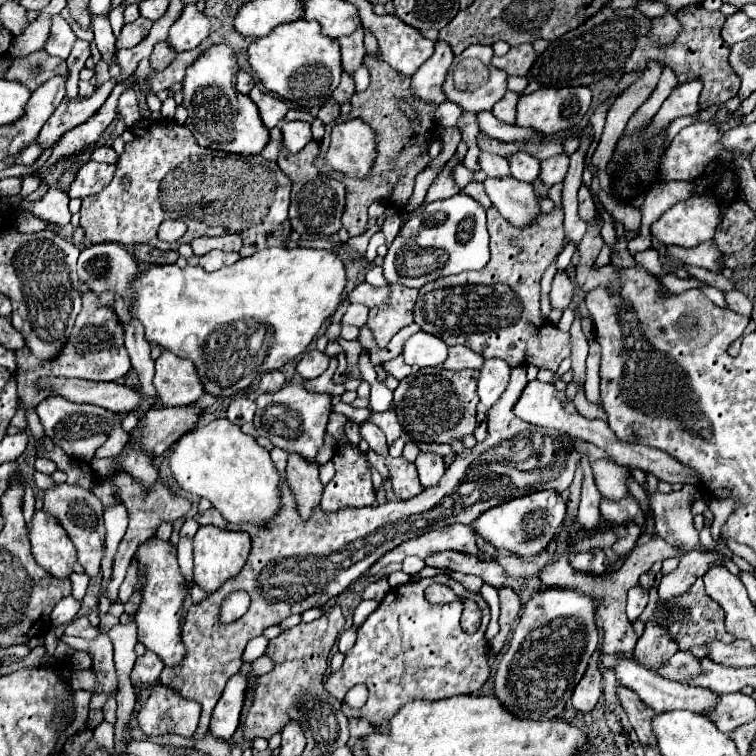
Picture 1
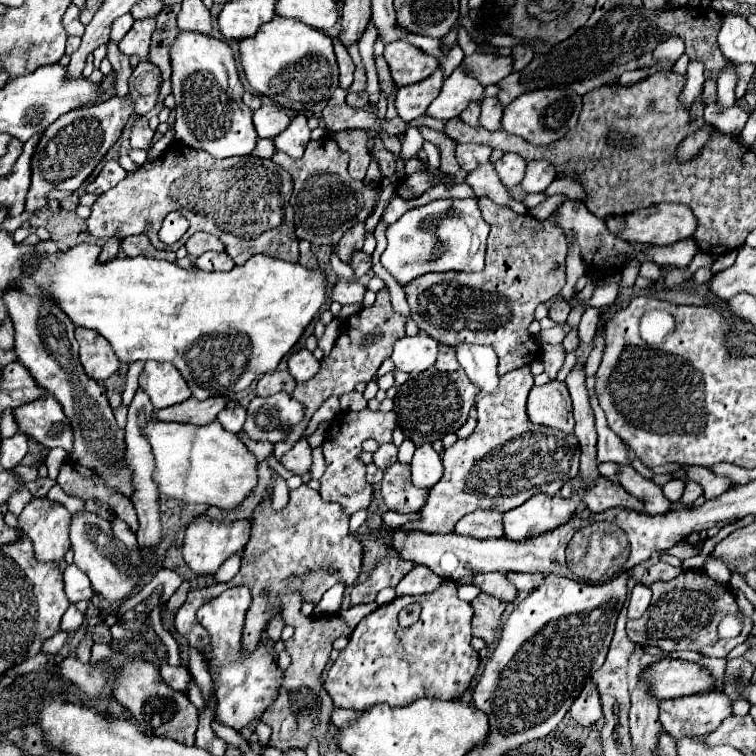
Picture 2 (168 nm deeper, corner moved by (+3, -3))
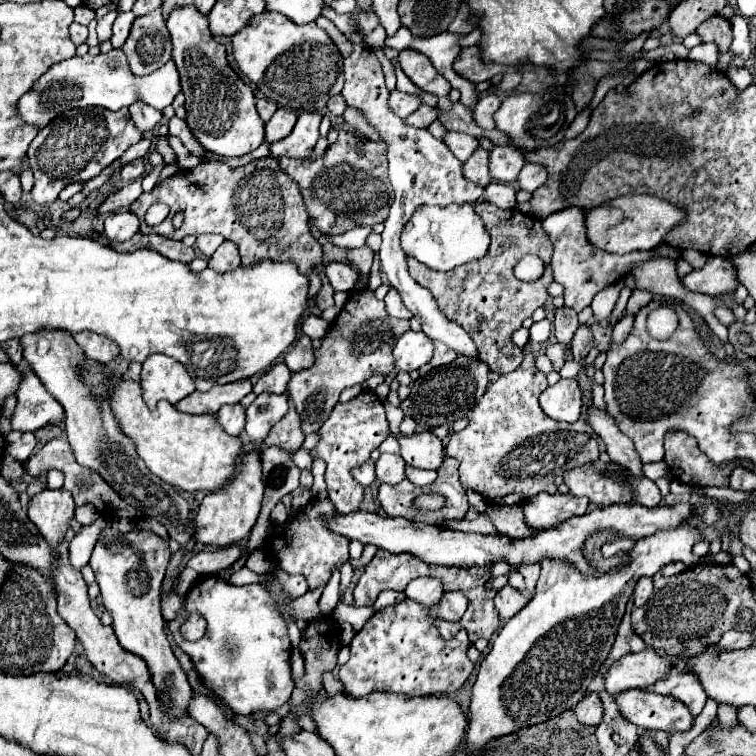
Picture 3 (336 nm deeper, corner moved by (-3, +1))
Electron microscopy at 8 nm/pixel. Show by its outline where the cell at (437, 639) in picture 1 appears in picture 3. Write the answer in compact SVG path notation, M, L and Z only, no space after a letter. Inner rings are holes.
M461 591L445 593L437 607L425 609L405 599L385 611L375 613L351 641L351 657L339 671L339 681L353 697L365 697L371 691L391 691L403 695L455 693L471 675L473 663L467 657L471 645L467 631L461 629L453 639L443 641L435 619L461 621L467 609L467 597Z

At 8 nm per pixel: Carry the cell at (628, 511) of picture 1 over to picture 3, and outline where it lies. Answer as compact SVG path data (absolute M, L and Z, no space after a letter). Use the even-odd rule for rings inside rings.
M591 461L585 465L577 465L573 469L567 469L563 473L563 483L571 489L573 495L577 497L589 497L589 501L597 507L607 507L615 503L639 503L645 507L657 507L659 501L663 499L655 481L647 477L633 477L627 469L621 469L621 465L609 461Z

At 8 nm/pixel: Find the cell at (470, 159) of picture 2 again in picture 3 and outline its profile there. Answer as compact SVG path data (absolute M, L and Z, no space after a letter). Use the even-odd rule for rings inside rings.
M447 131L443 143L453 151L453 155L459 161L467 161L471 157L471 153L479 147L479 143L477 143L475 137L465 135L465 133L453 133L453 131Z

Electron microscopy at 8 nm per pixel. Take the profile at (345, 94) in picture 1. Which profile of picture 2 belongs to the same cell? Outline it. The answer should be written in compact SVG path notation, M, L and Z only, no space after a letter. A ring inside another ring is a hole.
M329 31L333 37L333 45L335 45L335 55L337 55L337 63L339 63L339 87L341 89L349 89L351 81L353 81L353 71L355 65L347 53L347 49L337 41L337 31Z

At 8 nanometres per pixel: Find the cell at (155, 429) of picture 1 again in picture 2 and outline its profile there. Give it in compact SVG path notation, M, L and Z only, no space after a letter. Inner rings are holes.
M195 397L177 403L173 407L165 407L153 413L155 421L175 421L175 423L191 423L191 425L205 425L217 419L219 411L225 407L223 397L209 397L205 401L197 401Z

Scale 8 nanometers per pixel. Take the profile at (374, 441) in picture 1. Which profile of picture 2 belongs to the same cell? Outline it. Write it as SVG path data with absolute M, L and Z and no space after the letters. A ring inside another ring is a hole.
M383 443L379 445L379 449L373 453L373 463L379 469L385 469L389 465L393 465L397 461L397 447L393 443Z

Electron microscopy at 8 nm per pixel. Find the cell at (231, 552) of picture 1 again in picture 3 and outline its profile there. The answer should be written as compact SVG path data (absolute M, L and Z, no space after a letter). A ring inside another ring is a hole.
M251 451L245 457L241 457L243 467L237 471L237 475L223 485L221 489L207 493L199 513L197 513L197 533L195 539L203 541L205 545L215 545L215 547L227 547L235 541L243 541L251 527L257 521L259 509L261 509L261 499L263 499L263 481L261 481L261 453Z

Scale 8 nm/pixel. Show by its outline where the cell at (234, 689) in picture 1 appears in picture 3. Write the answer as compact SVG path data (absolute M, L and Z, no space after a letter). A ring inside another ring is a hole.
M211 575L203 577L185 595L185 601L183 601L179 613L175 615L173 621L169 621L169 631L175 639L175 643L191 657L193 667L199 673L205 687L211 689L217 697L221 697L235 715L253 715L253 713L261 713L261 711L273 713L283 703L289 701L295 683L291 679L291 665L289 665L291 643L289 643L289 635L287 635L287 621L263 585L257 583L257 585L237 587L219 577L211 577ZM191 611L199 611L207 619L207 633L203 635L203 639L195 641L195 643L185 641L179 633L181 623L187 619L187 615Z

